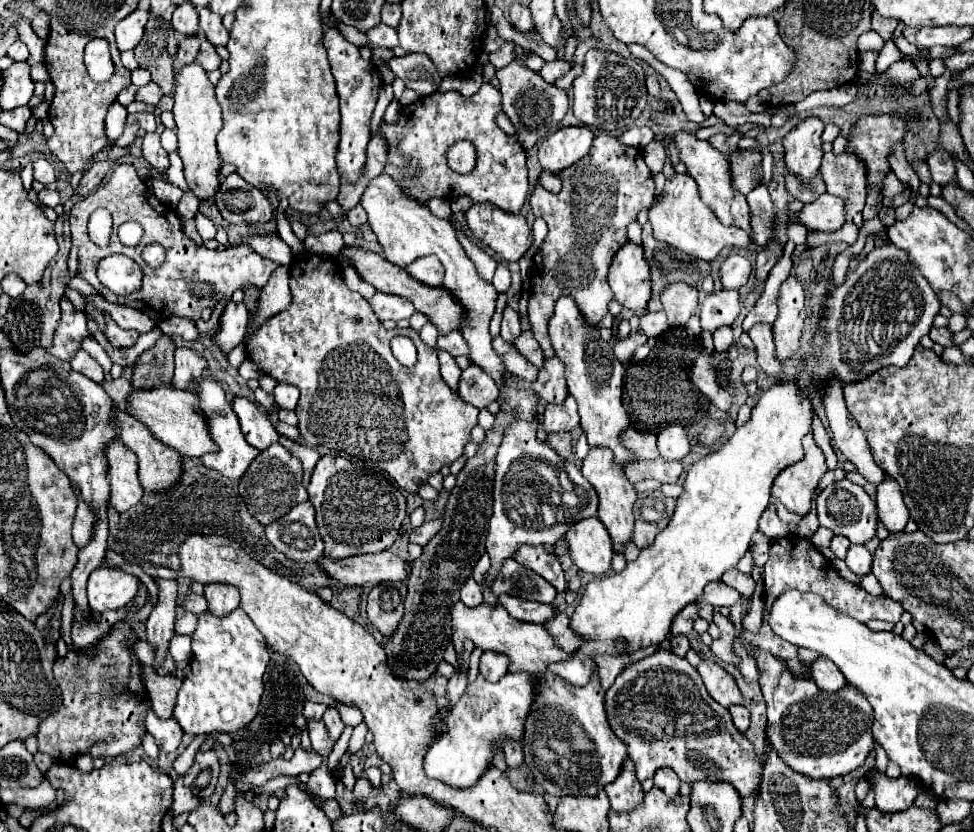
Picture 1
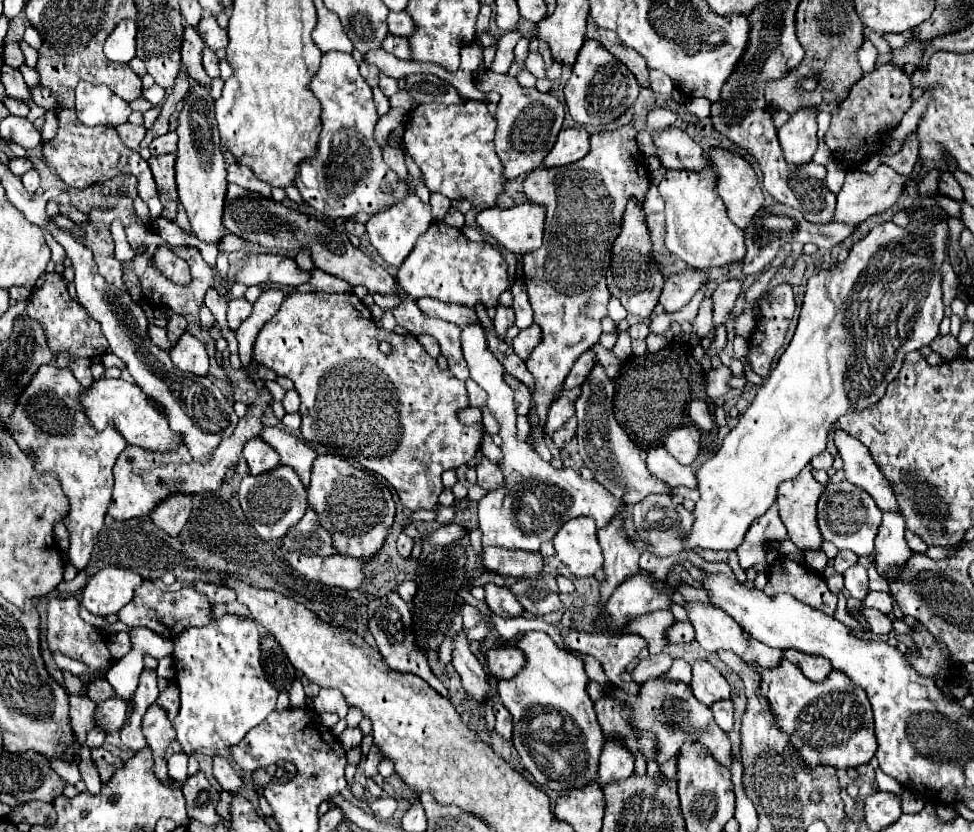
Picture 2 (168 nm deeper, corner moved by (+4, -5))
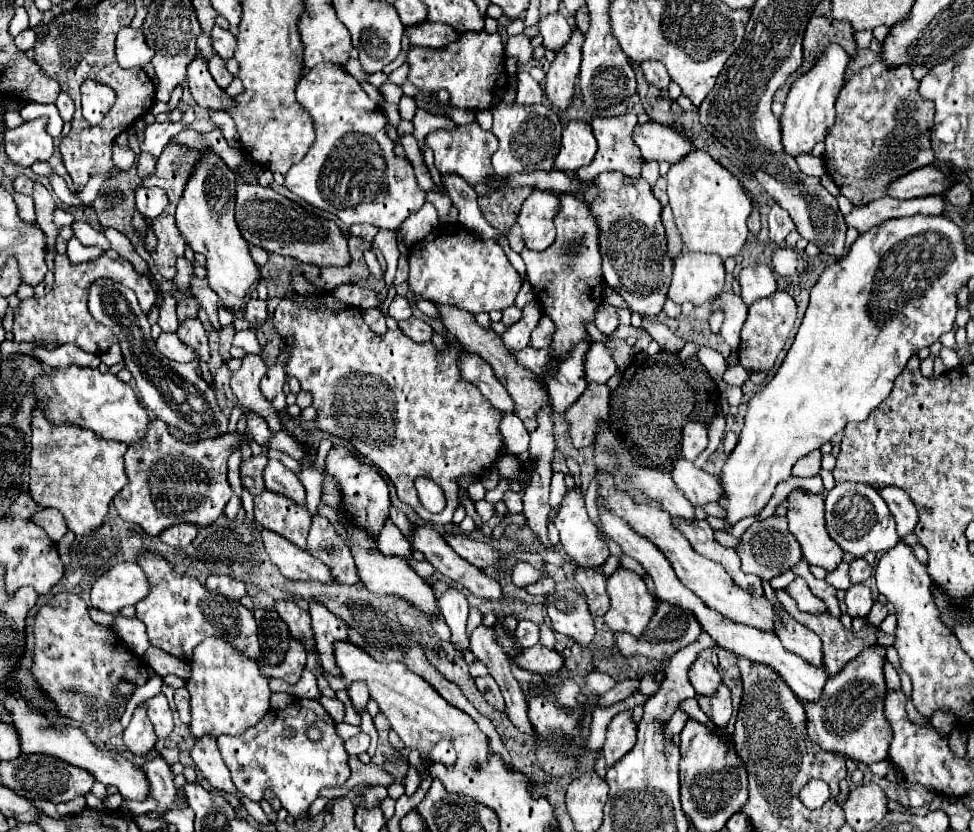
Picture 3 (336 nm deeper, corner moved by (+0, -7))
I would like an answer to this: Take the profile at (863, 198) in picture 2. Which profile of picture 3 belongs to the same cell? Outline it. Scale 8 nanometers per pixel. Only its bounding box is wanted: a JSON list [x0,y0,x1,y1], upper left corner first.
[885,165,953,199]

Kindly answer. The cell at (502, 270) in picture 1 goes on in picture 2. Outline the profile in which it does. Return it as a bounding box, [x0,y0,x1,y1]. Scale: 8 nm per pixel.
[397,221,511,307]

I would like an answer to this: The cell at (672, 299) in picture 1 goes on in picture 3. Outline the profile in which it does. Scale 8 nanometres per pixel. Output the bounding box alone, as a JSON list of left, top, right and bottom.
[669,251,725,305]

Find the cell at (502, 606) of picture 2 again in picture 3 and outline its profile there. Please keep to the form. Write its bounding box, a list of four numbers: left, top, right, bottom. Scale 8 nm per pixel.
[411,527,503,601]

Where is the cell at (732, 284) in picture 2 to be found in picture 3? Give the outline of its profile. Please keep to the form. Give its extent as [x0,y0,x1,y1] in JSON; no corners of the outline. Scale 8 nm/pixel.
[739,265,777,305]

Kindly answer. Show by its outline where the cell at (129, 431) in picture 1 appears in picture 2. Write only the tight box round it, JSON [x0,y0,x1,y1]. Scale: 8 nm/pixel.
[151,495,191,537]

